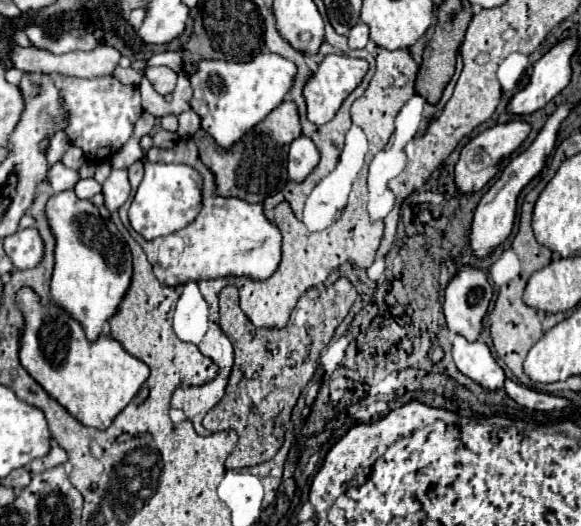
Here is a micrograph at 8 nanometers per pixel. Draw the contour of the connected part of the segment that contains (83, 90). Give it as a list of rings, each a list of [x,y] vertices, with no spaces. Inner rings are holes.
[[[48,74],[54,86],[60,90],[62,108],[66,114],[64,132],[70,136],[74,146],[80,146],[88,160],[102,162],[110,154],[118,152],[132,136],[134,124],[142,114],[140,92],[134,86],[124,86],[118,78],[98,76],[98,78],[74,78],[66,74]]]

